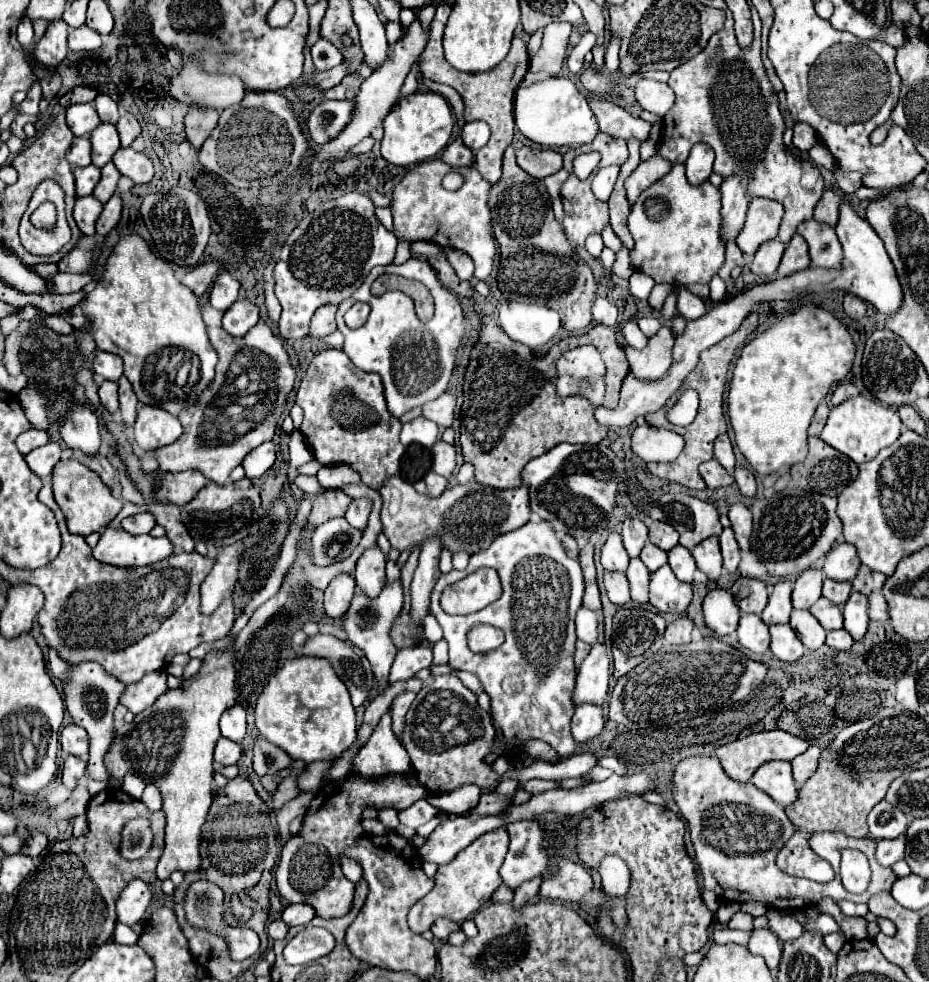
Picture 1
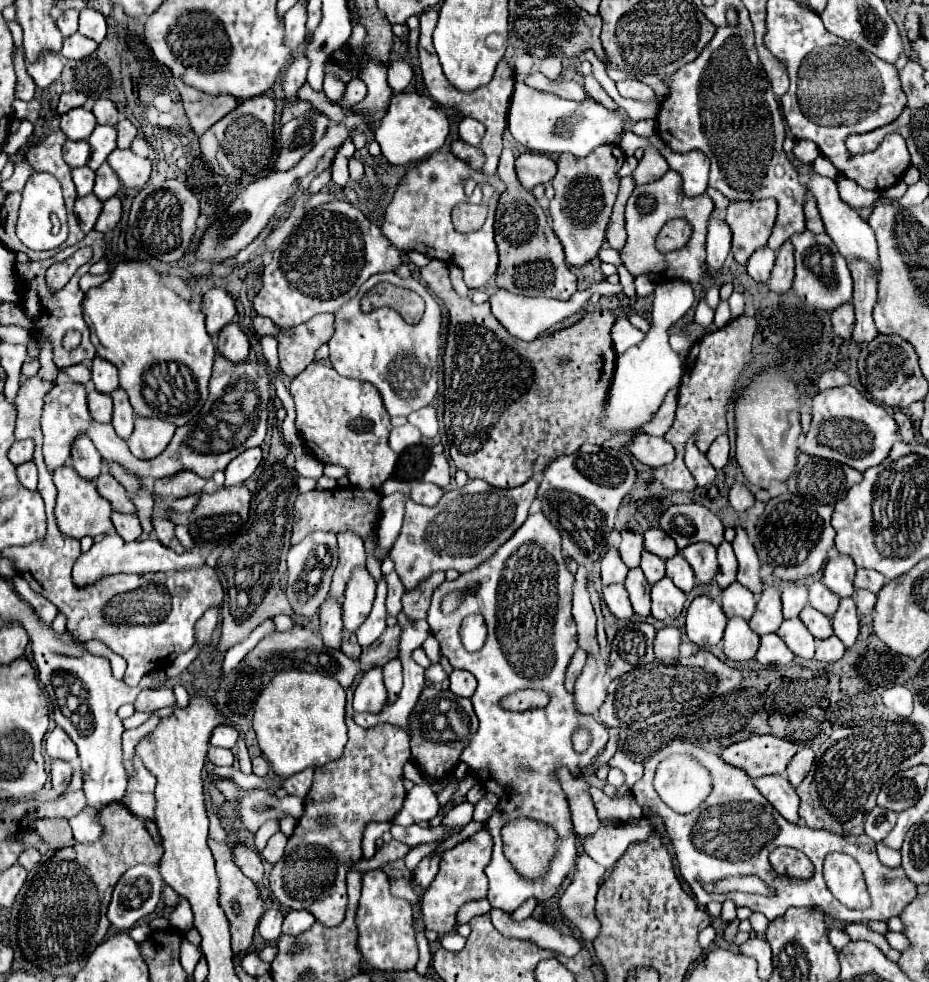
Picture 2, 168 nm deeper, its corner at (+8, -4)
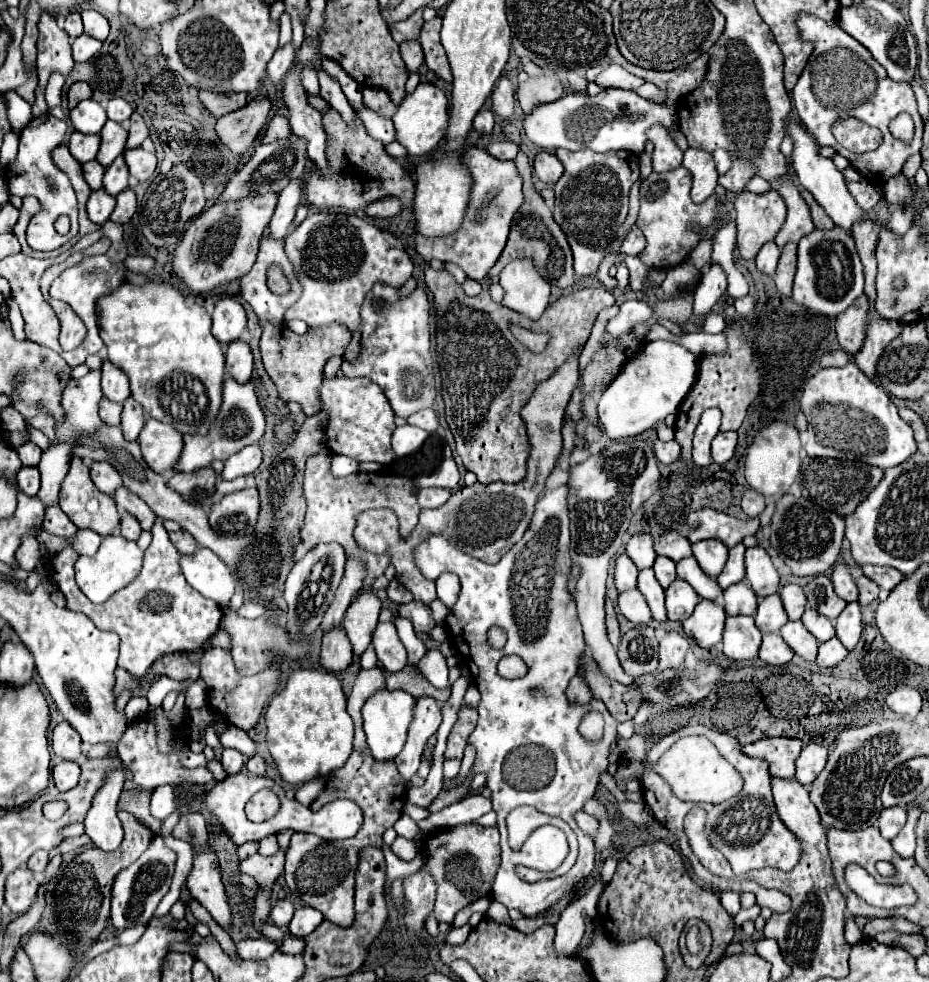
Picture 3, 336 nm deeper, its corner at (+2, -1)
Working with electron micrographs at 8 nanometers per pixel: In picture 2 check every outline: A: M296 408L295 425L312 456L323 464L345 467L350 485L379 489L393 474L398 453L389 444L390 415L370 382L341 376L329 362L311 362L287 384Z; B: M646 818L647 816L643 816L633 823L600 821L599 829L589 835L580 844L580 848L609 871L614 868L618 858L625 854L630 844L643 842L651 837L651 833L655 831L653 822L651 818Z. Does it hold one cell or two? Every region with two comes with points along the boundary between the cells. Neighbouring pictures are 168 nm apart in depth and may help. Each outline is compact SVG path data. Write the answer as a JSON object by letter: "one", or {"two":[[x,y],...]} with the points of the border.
{"A":"one","B":"one"}

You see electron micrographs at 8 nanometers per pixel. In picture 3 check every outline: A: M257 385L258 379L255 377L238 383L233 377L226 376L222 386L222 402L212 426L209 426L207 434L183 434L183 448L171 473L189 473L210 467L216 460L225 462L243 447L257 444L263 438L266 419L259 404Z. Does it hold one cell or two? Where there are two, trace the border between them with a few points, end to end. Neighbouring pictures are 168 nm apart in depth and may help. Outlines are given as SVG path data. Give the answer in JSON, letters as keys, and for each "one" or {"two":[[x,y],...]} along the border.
{"A":"one"}

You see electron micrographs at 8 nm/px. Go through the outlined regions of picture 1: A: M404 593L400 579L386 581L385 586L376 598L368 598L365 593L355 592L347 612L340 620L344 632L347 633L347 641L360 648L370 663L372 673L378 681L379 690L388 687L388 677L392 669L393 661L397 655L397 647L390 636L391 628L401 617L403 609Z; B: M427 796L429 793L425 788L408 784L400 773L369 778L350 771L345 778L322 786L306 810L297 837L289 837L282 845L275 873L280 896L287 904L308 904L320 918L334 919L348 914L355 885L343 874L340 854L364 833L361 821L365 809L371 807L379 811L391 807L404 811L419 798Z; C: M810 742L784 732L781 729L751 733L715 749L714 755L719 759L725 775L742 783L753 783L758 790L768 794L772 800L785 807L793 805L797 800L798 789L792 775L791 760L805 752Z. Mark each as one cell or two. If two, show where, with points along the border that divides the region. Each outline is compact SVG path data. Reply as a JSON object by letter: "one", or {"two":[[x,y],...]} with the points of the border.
{"A":"one","B":"one","C":{"two":[[789,761],[780,759],[766,761],[752,774],[749,779],[750,782]]}}

